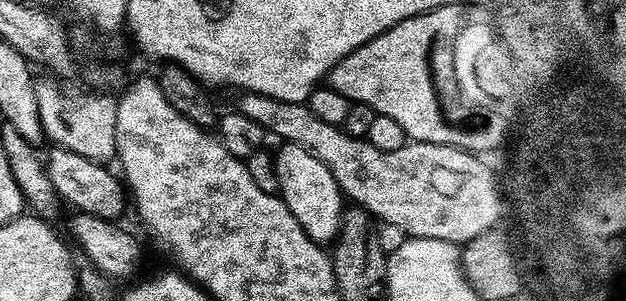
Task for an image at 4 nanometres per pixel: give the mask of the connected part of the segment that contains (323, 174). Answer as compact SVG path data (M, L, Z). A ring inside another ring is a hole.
M281 142L279 146L274 151L274 158L280 198L314 242L331 244L340 234L340 221L346 210L346 200L340 193L340 186L334 181L330 169L326 169L326 165L322 165L322 161L318 161L312 151L307 151L297 143Z

